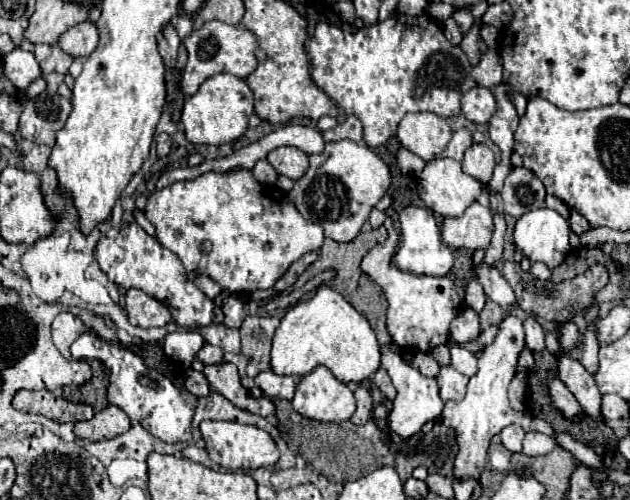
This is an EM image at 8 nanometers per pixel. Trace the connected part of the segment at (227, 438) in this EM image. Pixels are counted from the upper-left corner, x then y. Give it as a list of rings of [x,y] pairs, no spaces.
[[[205,420],[199,426],[203,440],[207,442],[207,452],[213,462],[229,470],[255,470],[261,466],[273,466],[279,460],[279,448],[269,432],[247,426],[239,422],[223,422],[223,420]]]

